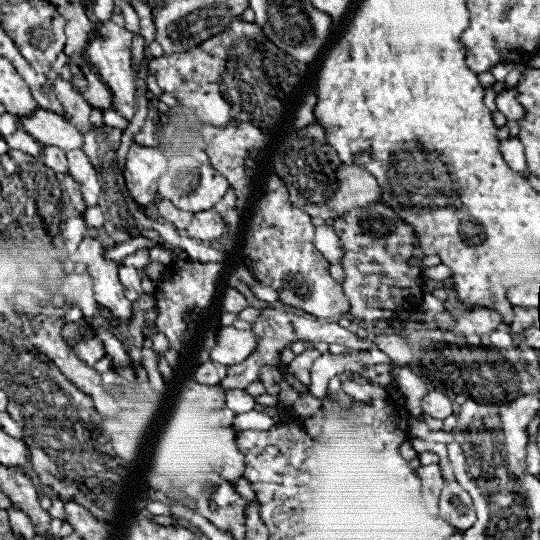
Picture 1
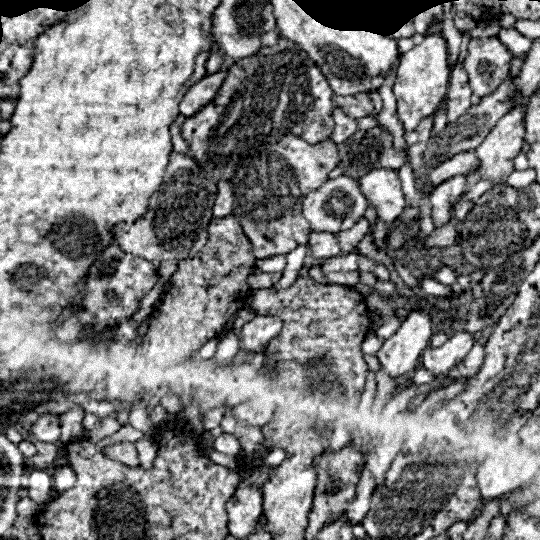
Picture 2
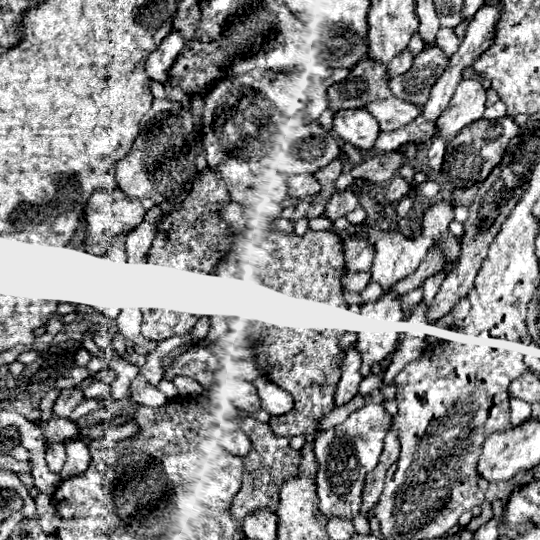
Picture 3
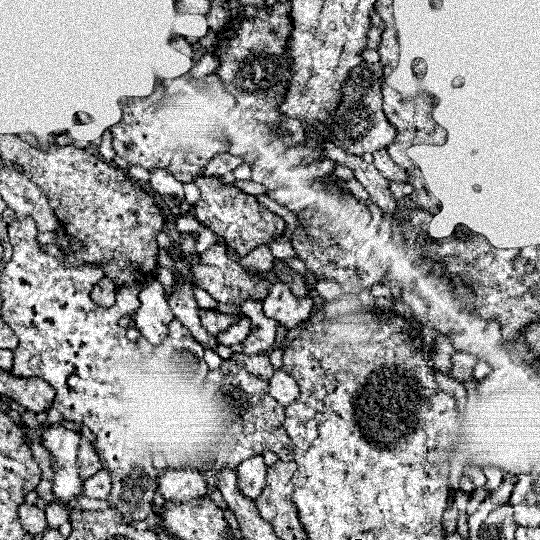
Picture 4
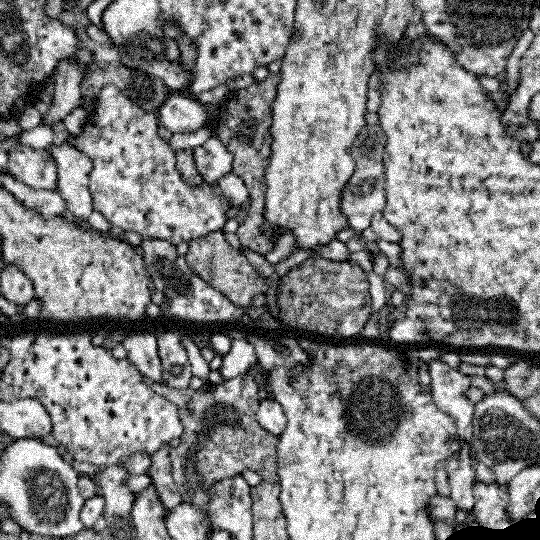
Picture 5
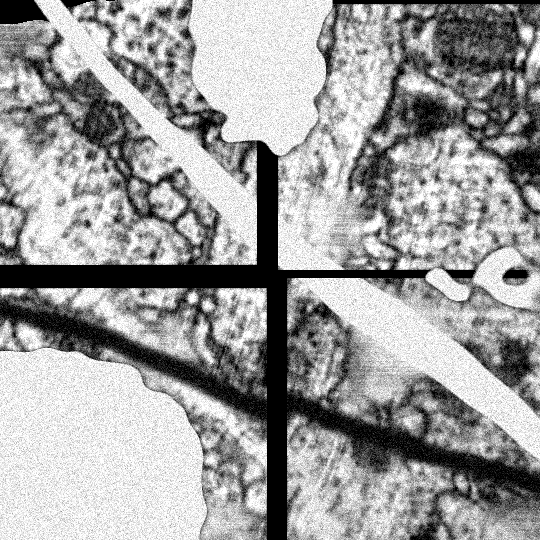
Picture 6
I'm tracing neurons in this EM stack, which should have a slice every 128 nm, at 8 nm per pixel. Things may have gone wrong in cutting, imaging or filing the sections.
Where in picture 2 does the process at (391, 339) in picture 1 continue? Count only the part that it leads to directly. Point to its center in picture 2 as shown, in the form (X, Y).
(71, 421)

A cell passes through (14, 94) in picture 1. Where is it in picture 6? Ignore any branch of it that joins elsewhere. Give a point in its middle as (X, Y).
(42, 240)

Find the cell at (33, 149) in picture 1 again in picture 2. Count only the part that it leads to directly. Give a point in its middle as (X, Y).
(476, 191)

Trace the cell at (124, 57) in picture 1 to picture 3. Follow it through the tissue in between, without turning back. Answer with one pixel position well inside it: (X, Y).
(391, 24)

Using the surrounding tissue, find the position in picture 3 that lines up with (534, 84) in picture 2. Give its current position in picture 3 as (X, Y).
(497, 15)

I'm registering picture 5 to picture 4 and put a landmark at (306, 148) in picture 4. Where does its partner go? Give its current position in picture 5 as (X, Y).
(308, 216)

